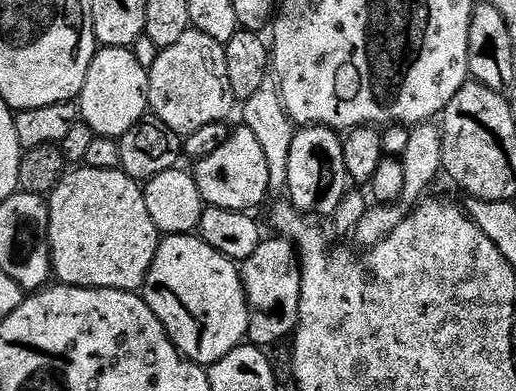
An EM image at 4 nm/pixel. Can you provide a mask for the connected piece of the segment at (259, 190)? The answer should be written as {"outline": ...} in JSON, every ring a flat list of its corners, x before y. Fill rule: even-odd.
{"outline":[[239,125,228,134,225,145,221,149,209,153,209,157,198,160,194,164,193,174,197,181,197,189,201,193,204,204,233,209,234,211,254,212,272,190,269,181,269,164,265,161,265,152,257,142,253,129]]}

